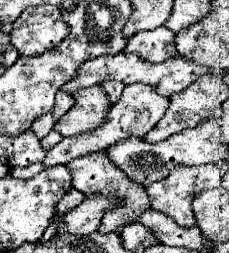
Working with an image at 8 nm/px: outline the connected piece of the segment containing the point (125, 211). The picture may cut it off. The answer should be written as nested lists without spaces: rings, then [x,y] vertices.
[[[106,149],[102,151],[94,151],[94,153],[88,153],[84,157],[78,157],[78,159],[72,159],[68,163],[70,171],[72,171],[72,185],[82,191],[84,195],[94,195],[94,193],[102,193],[106,197],[112,197],[112,199],[124,199],[124,205],[120,205],[118,209],[106,213],[102,217],[102,225],[98,231],[120,231],[126,223],[132,223],[132,217],[136,217],[136,213],[142,213],[146,211],[150,205],[148,205],[148,195],[146,195],[146,189],[132,181],[128,175],[124,175],[124,171],[120,171],[108,157]]]

